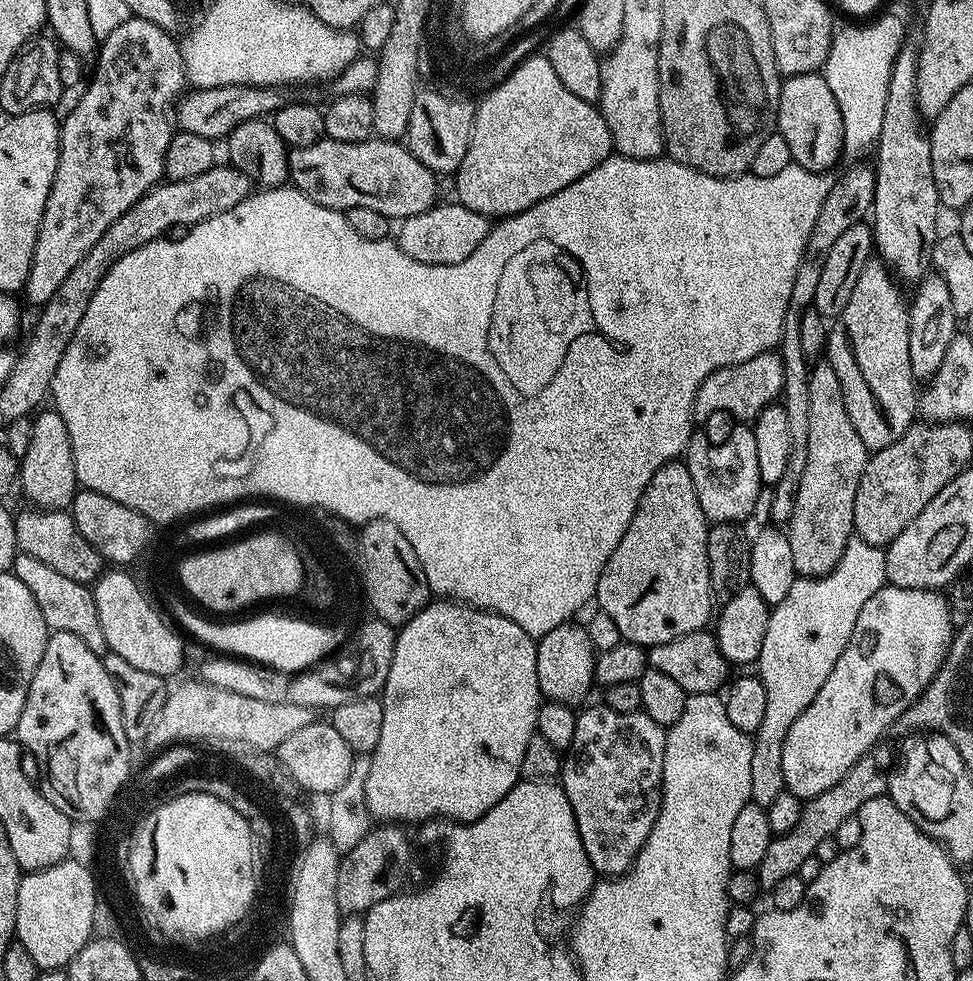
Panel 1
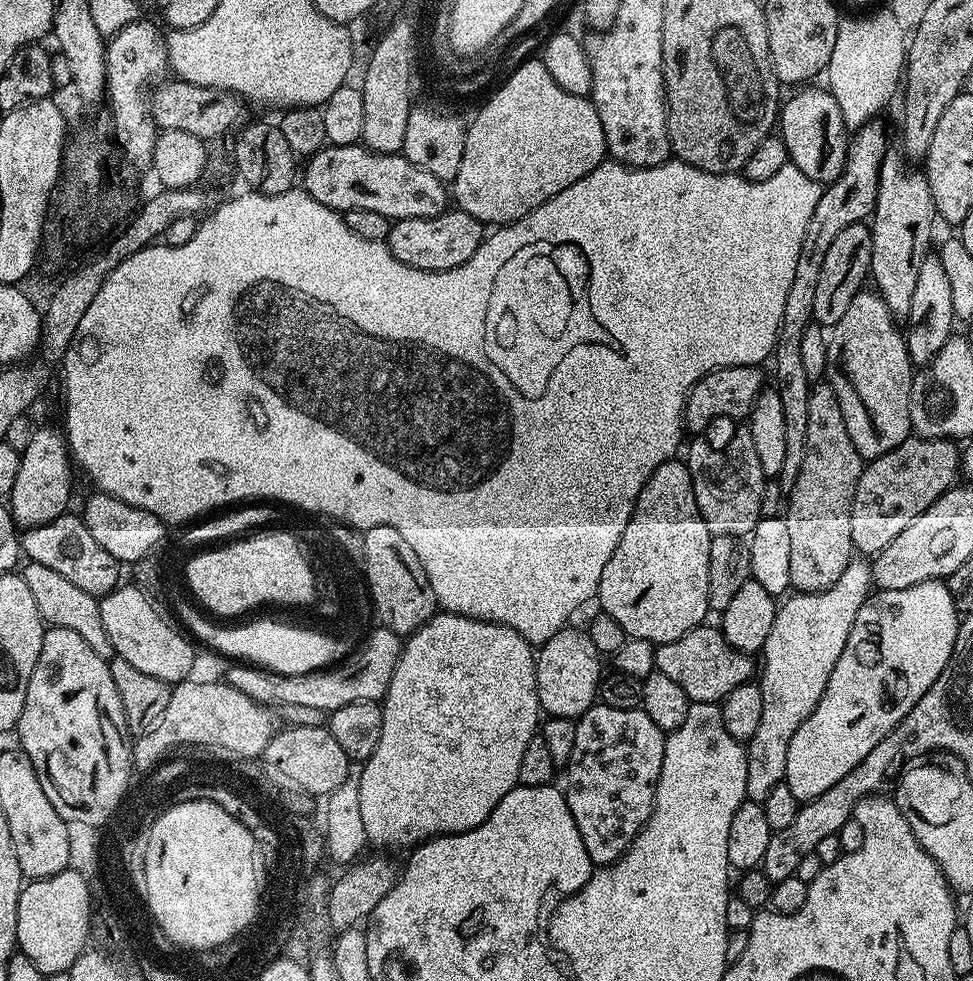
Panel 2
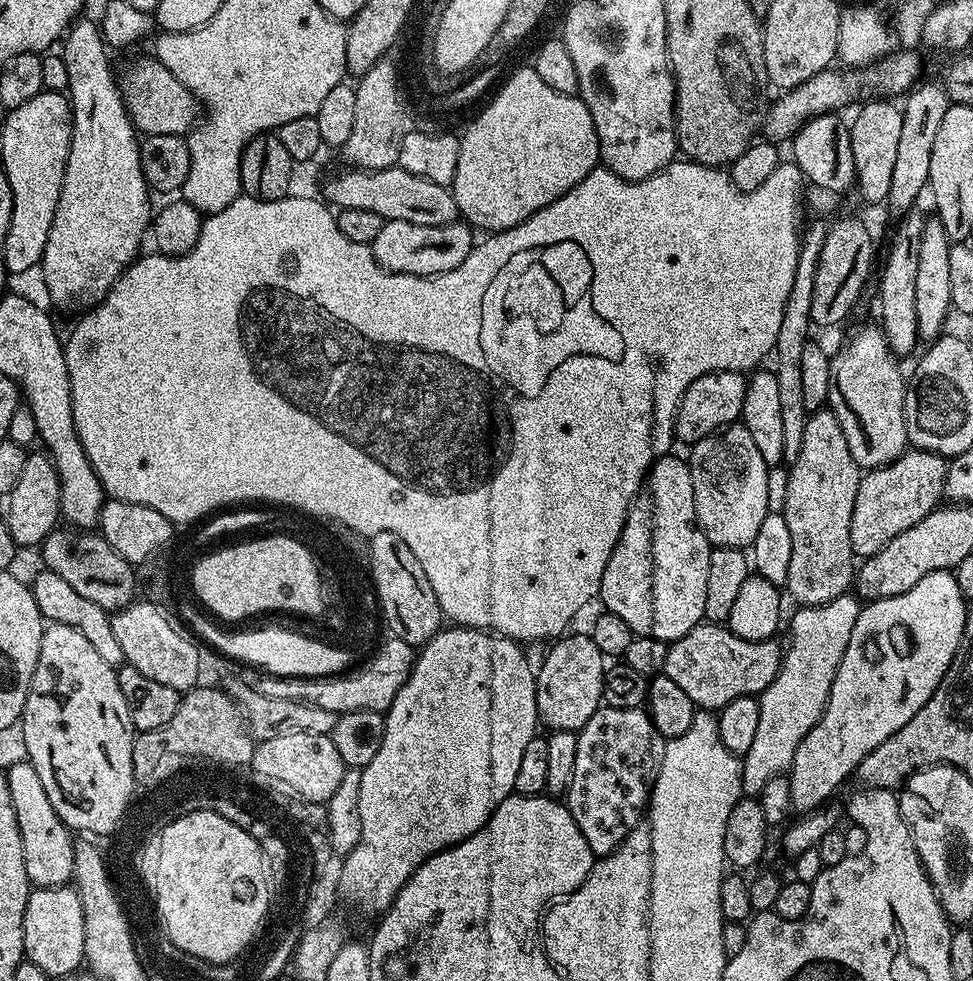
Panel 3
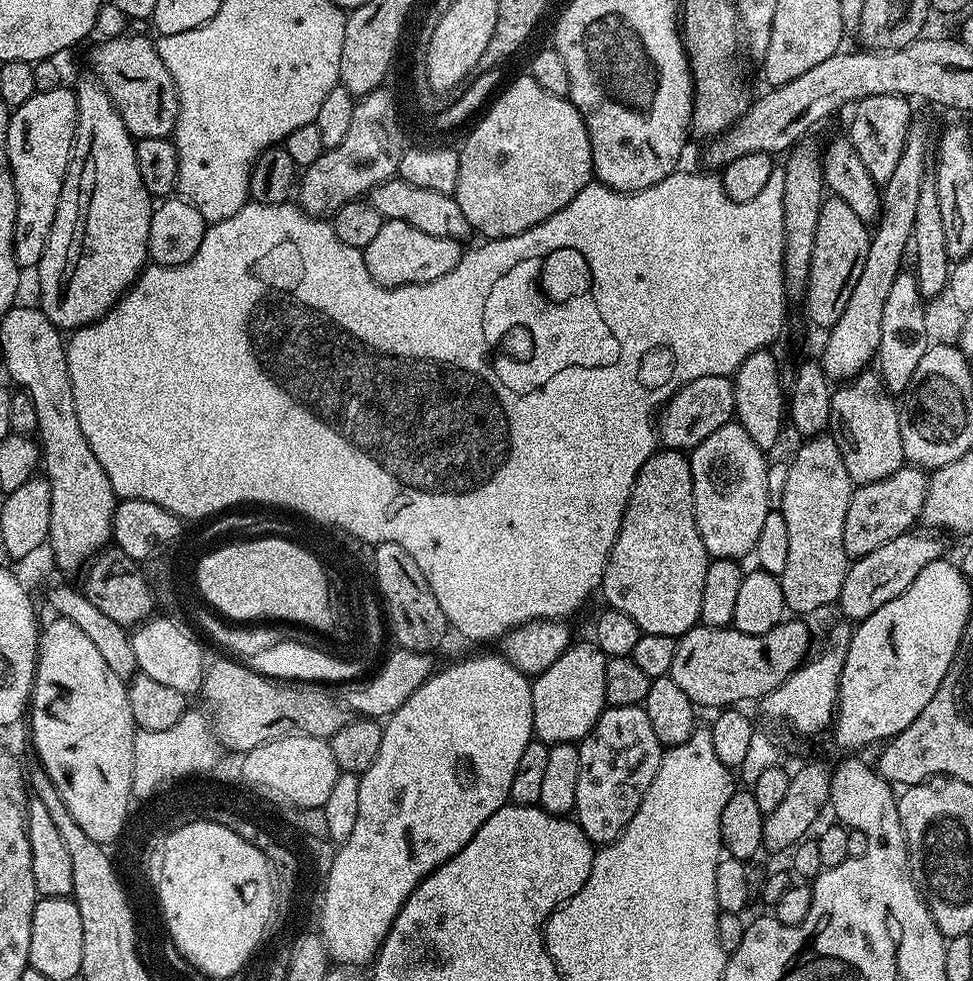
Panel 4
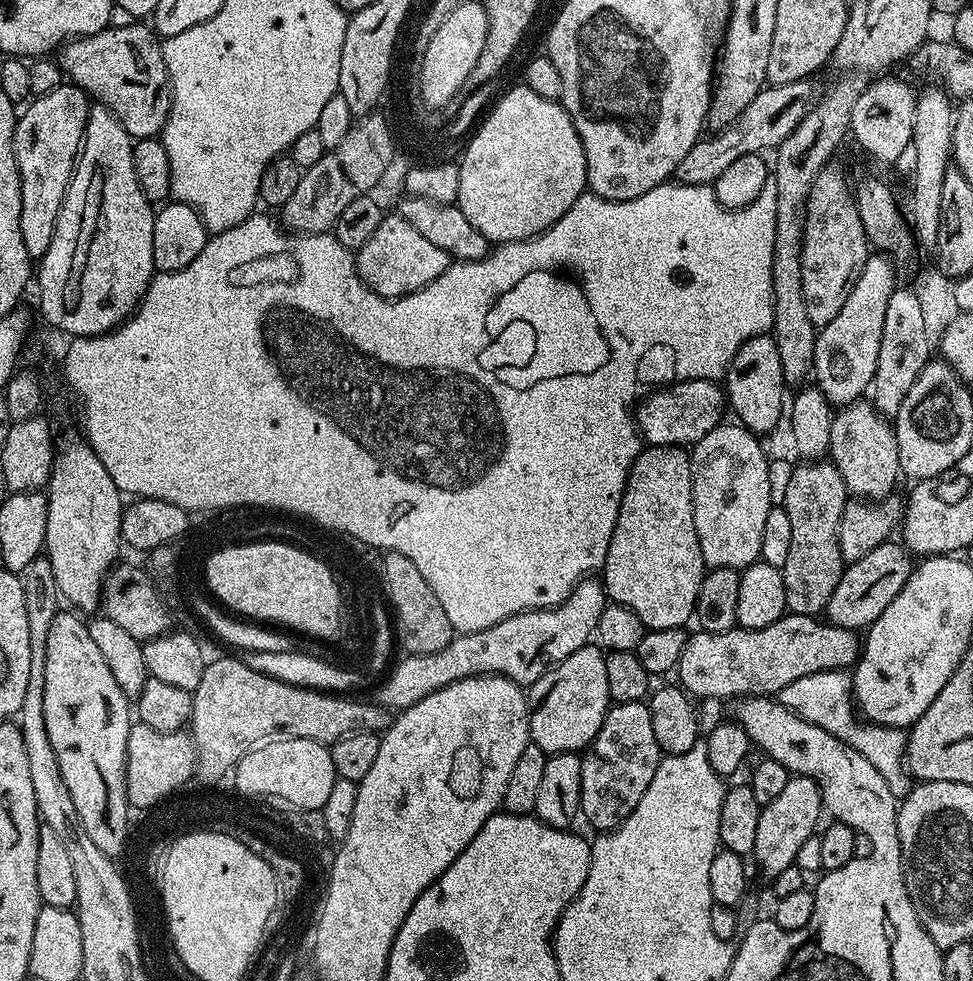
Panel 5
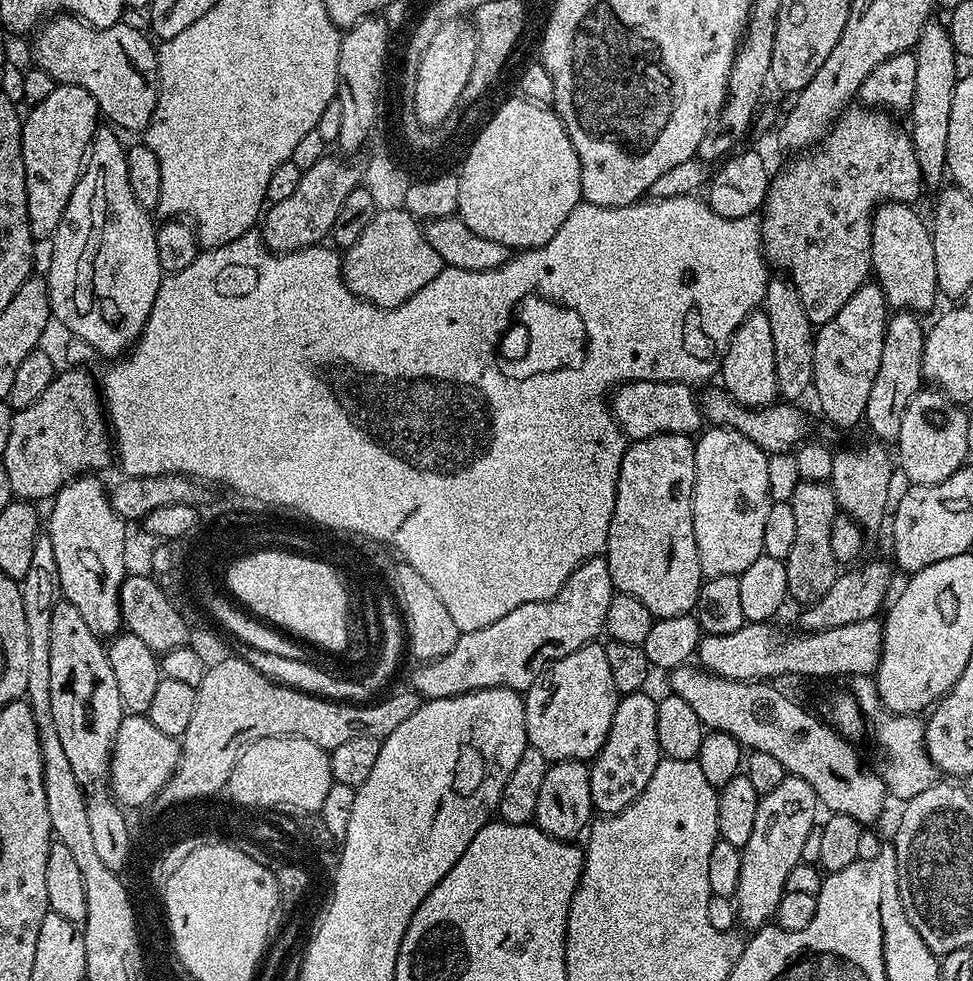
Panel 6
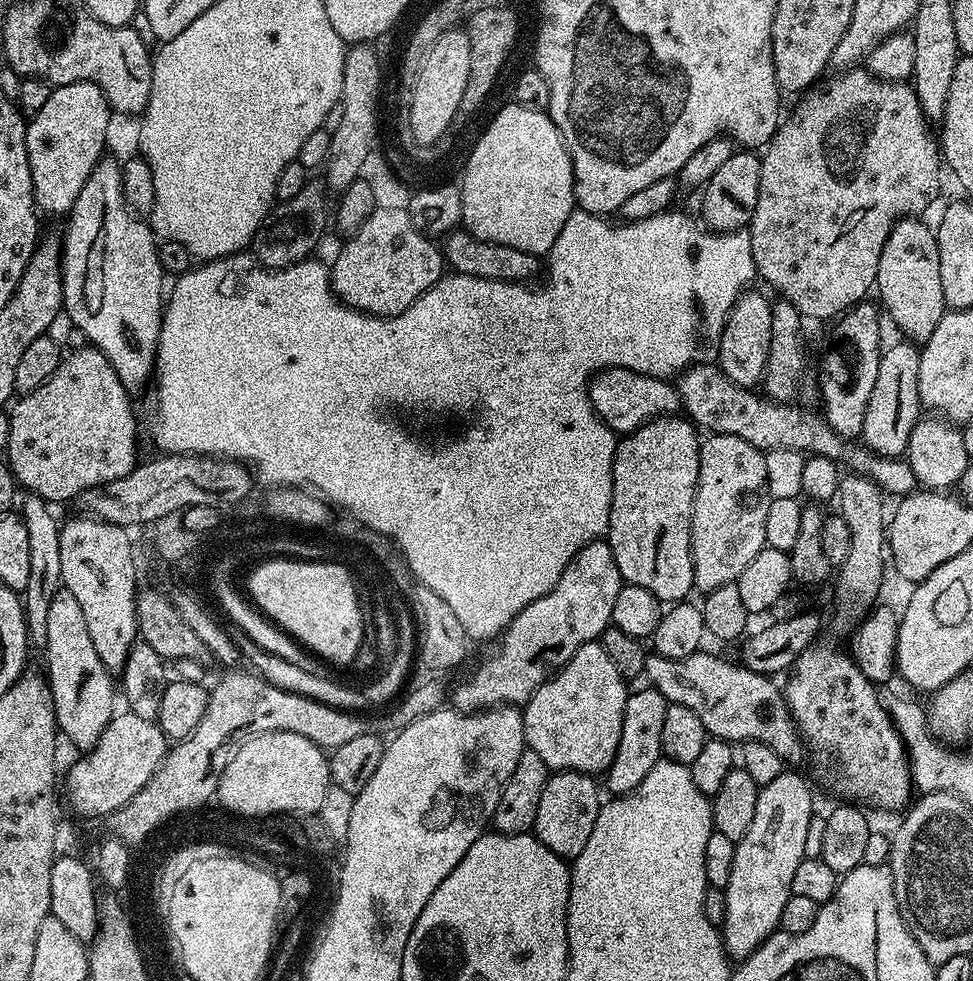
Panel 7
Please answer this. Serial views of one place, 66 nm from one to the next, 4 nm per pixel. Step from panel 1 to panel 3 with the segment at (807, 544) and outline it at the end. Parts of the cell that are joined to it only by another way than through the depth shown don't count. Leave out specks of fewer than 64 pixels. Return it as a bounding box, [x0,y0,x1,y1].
[783,409,862,607]

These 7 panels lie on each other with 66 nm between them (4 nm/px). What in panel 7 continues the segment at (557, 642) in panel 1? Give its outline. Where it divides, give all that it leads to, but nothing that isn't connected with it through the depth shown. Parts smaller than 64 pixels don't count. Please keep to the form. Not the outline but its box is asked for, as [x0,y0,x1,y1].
[523,643,629,773]

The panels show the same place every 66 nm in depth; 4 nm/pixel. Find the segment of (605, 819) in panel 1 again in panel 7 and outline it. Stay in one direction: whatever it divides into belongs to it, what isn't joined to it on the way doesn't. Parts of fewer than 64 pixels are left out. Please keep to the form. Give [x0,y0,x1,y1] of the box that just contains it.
[606,686,669,798]

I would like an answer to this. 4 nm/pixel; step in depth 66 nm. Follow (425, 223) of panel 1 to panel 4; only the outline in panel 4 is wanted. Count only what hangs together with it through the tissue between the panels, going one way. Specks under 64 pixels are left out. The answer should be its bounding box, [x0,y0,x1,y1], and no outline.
[362,220,462,288]

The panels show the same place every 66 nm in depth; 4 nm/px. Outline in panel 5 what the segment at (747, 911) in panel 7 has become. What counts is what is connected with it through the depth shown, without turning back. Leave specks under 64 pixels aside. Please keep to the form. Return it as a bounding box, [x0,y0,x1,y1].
[754,775,822,874]

